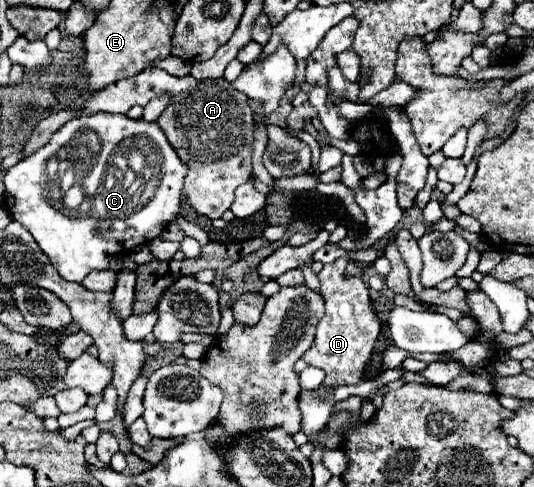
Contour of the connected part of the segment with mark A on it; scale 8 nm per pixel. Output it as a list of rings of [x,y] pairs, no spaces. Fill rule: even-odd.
[[[146,67],[134,77],[126,77],[110,83],[88,97],[86,105],[72,111],[62,109],[42,119],[32,131],[28,143],[22,147],[22,155],[32,155],[50,141],[50,137],[74,117],[89,116],[98,111],[126,113],[128,103],[146,105],[152,97],[168,93],[168,107],[162,111],[158,125],[166,133],[170,145],[178,153],[180,161],[188,165],[182,197],[200,215],[218,219],[232,205],[232,197],[238,185],[246,183],[252,175],[252,143],[254,143],[254,119],[248,107],[248,97],[232,87],[226,79],[196,79],[192,75],[174,77],[158,67]]]

